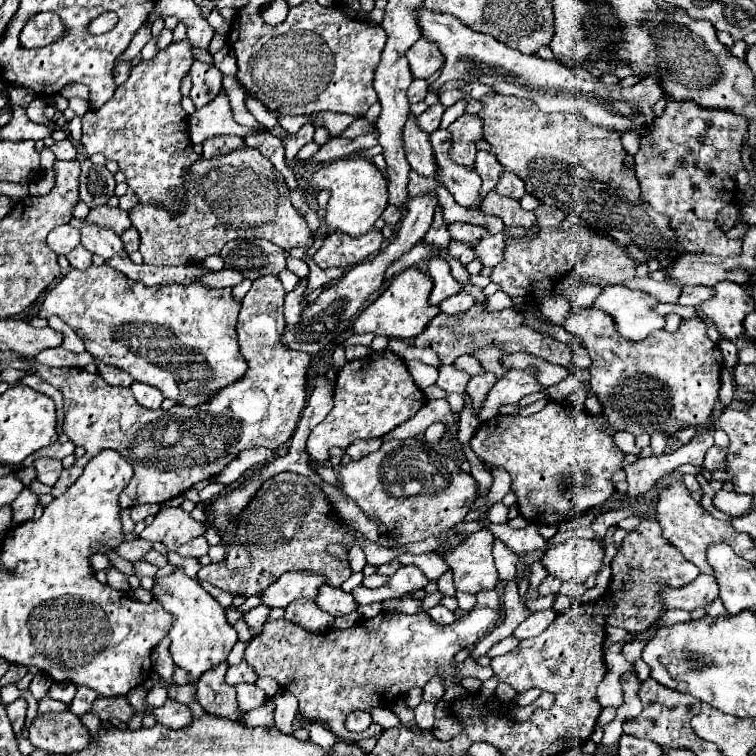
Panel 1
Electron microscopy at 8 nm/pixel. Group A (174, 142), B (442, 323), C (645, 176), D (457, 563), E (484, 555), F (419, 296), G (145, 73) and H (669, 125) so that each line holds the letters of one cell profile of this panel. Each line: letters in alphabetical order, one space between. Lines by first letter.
A G
B
C H
D E
F

